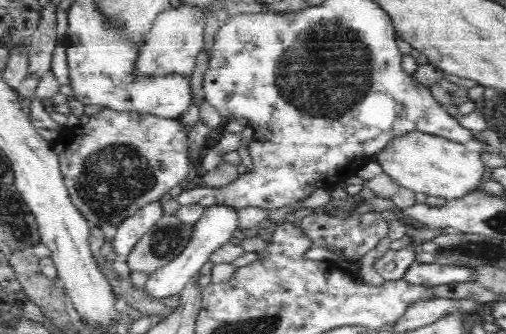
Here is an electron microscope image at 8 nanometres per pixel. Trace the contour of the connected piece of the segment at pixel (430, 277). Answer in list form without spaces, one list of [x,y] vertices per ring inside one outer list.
[[[414,260],[408,265],[403,279],[410,284],[440,286],[469,281],[469,269],[462,266],[426,264]]]

